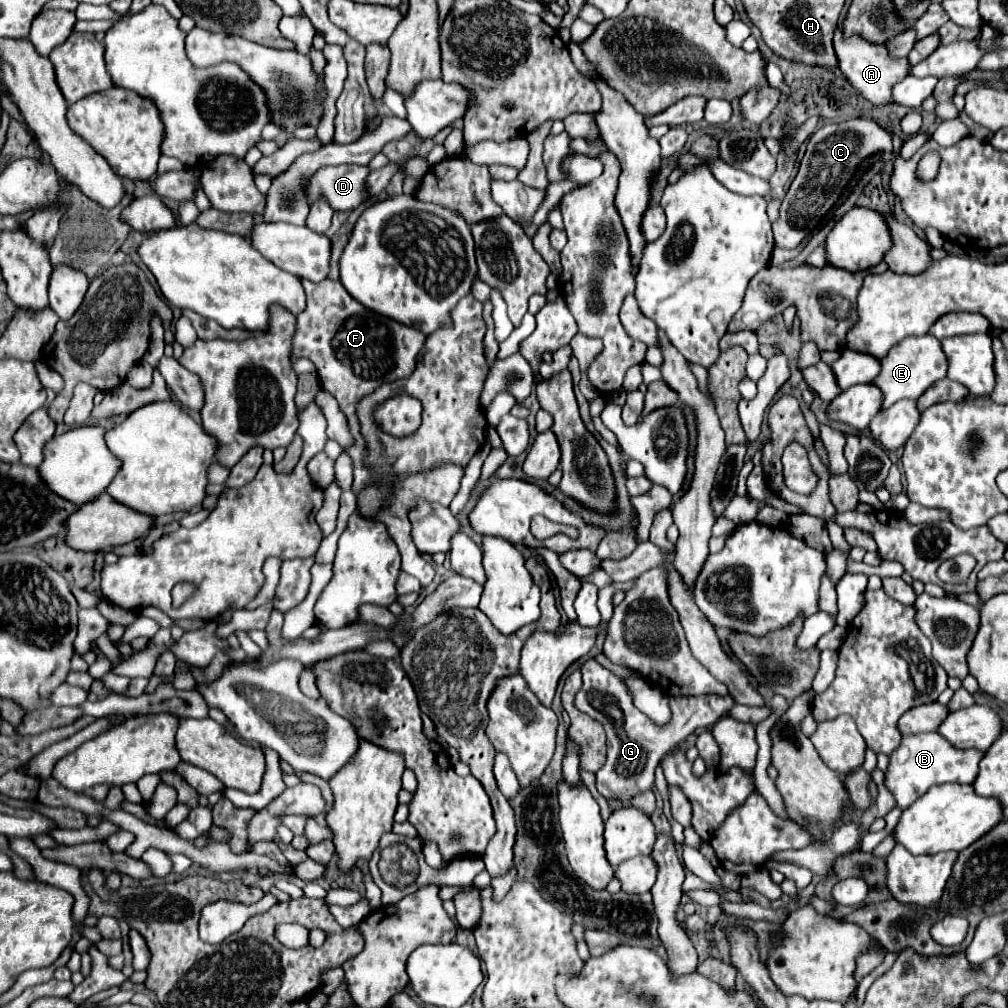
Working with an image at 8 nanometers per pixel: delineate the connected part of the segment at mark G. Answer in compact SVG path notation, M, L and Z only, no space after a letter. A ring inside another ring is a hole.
M585 660L581 664L583 672L583 688L575 698L575 706L603 724L607 732L607 762L595 774L597 776L597 792L605 800L617 800L623 808L631 806L631 798L643 790L653 786L653 772L659 766L661 758L673 750L681 740L685 740L697 728L713 726L733 704L731 696L687 696L687 698L671 698L671 720L663 726L651 722L639 708L633 704L629 688L625 682L597 664L595 660Z

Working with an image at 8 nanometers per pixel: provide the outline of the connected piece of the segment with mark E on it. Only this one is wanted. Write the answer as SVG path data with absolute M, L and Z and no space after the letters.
M925 334L925 336L905 338L903 342L899 342L899 346L891 348L889 354L881 360L881 372L873 380L873 384L879 386L881 392L885 394L883 408L889 408L903 398L917 400L933 382L943 380L945 376L947 376L947 356L941 348L941 342L935 336Z

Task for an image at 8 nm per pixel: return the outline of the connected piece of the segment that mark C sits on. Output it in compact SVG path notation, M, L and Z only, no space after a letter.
M853 118L847 122L827 124L819 128L807 142L807 152L801 160L801 168L789 192L783 198L781 216L773 224L775 246L787 248L787 250L797 248L841 198L843 190L847 188L859 164L871 158L873 154L891 152L891 150L893 150L891 134L871 118Z

